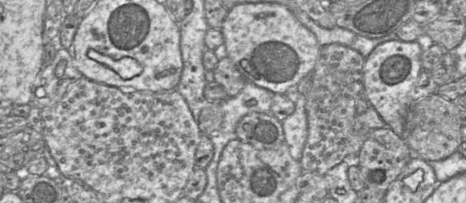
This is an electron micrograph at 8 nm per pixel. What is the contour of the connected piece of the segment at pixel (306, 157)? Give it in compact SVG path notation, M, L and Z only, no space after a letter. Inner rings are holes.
M339 43L323 45L313 71L311 89L306 95L308 135L300 159L304 171L324 176L350 154L358 154L366 137L366 129L358 131L357 100L364 93L365 57L350 46Z

